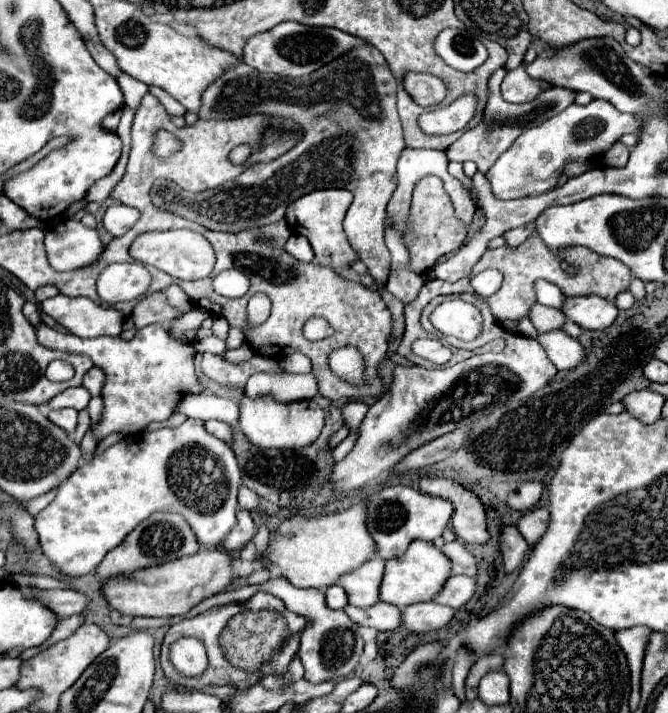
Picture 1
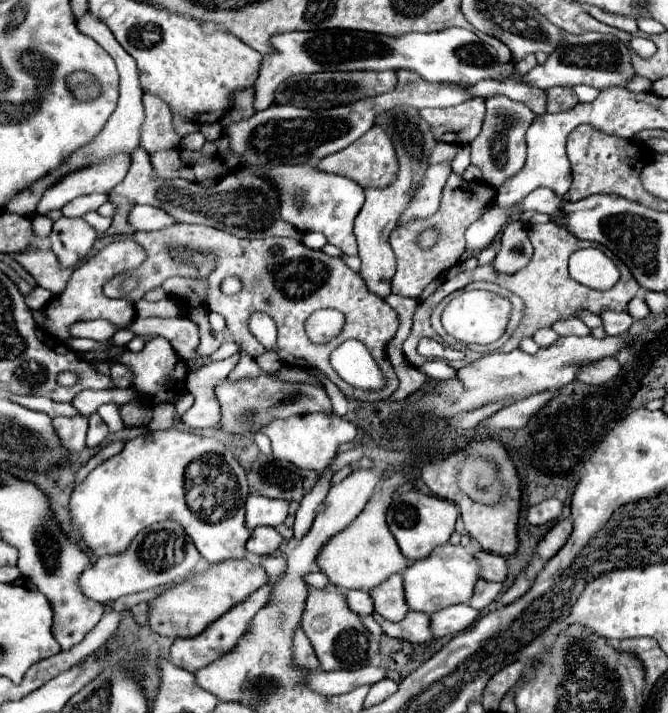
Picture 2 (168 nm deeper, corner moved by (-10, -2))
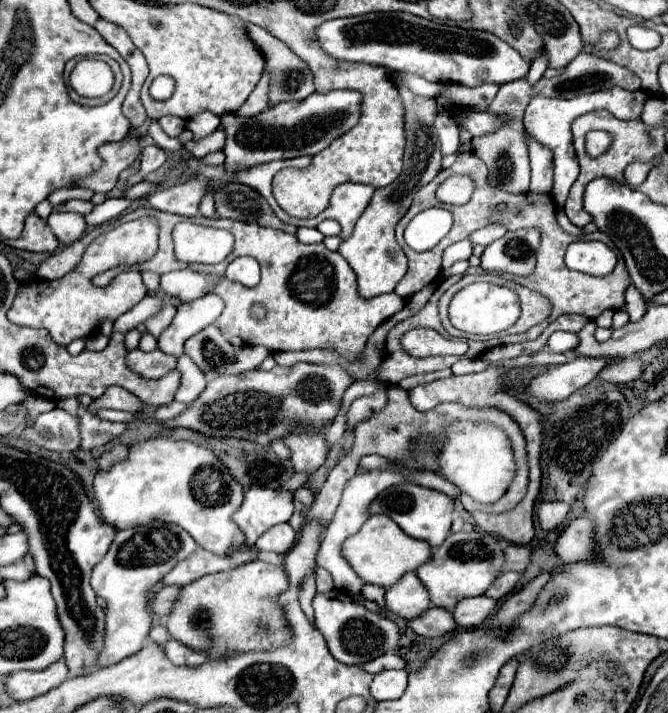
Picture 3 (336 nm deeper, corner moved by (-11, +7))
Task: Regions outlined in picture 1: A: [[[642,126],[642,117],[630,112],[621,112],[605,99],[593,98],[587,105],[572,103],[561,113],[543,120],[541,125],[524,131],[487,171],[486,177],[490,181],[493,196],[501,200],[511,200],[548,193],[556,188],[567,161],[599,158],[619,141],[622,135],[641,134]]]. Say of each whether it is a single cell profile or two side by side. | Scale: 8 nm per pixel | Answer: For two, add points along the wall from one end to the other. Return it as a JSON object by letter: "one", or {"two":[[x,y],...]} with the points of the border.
{"A":"one"}

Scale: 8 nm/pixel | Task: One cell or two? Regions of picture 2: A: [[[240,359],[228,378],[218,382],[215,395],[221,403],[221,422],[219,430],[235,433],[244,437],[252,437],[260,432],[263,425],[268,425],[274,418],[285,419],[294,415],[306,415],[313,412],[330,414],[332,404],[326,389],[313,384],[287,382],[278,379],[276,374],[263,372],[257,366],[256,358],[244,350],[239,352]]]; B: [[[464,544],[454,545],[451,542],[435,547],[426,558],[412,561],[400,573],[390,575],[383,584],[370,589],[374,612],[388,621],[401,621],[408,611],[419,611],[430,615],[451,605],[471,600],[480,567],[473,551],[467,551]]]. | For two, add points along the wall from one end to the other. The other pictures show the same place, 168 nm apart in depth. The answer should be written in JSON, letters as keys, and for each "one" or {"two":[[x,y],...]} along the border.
{"A":{"two":[[264,373],[253,377],[227,378]]},"B":{"two":[[400,573],[404,601],[410,610]]}}

